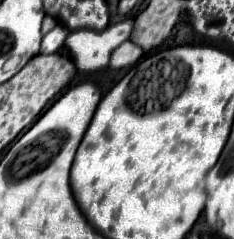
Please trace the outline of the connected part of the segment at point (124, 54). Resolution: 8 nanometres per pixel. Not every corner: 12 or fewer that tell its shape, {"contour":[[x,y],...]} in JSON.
{"contour":[[132,42],[120,44],[110,58],[110,68],[128,68],[142,58]]}

